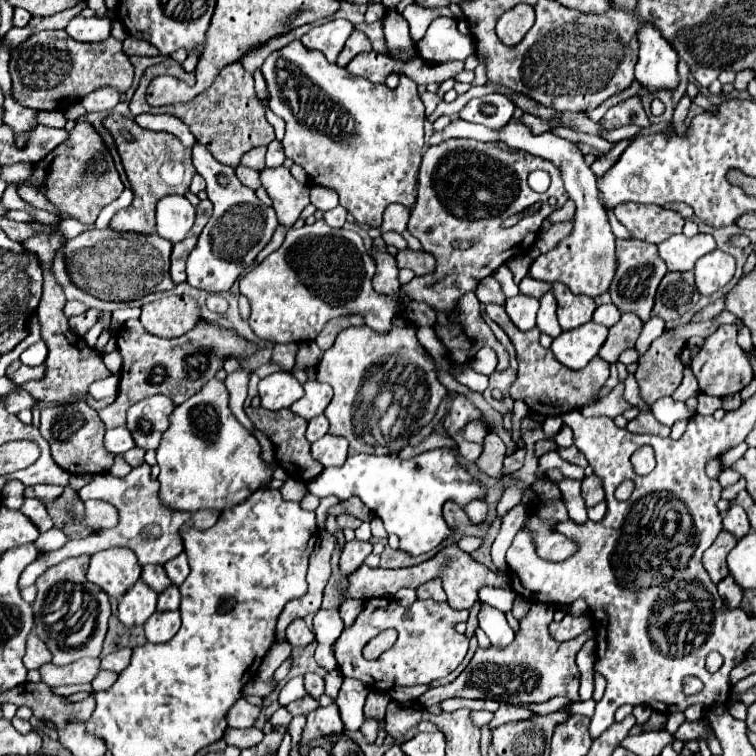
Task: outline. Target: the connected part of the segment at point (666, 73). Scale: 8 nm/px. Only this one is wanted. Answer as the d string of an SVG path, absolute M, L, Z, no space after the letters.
M645 24L639 30L639 62L635 66L635 80L649 92L675 90L679 86L677 72L677 54L675 50L653 30L651 24Z

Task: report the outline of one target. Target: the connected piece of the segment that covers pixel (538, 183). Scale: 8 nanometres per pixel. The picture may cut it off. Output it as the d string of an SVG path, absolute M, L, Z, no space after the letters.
M535 170L535 172L529 174L529 186L531 186L531 190L535 190L538 193L546 192L550 181L550 176L546 171Z

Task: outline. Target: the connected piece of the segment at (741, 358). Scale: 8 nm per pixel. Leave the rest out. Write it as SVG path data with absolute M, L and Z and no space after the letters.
M727 324L719 326L719 330L705 340L701 352L691 362L691 370L699 382L699 390L703 394L719 396L719 398L741 392L753 380L753 366L749 362L747 354L737 344L737 328L727 326Z

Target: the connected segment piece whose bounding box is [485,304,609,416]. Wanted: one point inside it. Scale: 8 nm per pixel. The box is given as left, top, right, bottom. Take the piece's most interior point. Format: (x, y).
(542, 383)

